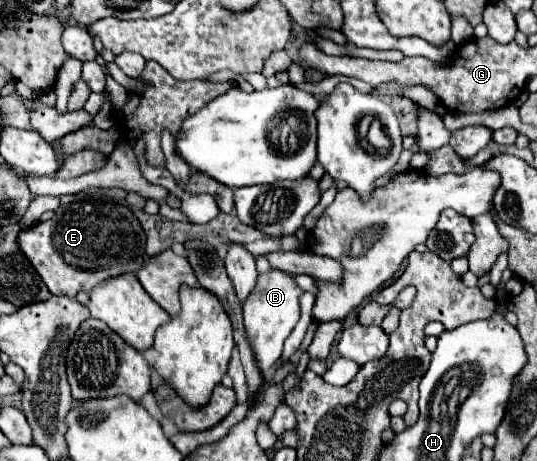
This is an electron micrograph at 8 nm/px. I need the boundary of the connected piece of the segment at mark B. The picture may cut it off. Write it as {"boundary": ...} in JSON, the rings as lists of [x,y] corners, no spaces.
{"boundary":[[[269,269],[269,273],[263,273],[257,277],[257,285],[243,305],[243,317],[245,317],[249,343],[255,351],[257,365],[263,373],[267,373],[273,367],[273,363],[281,357],[283,343],[299,321],[299,313],[301,313],[299,295],[303,293],[305,291],[295,283],[295,277],[279,269]]]}

